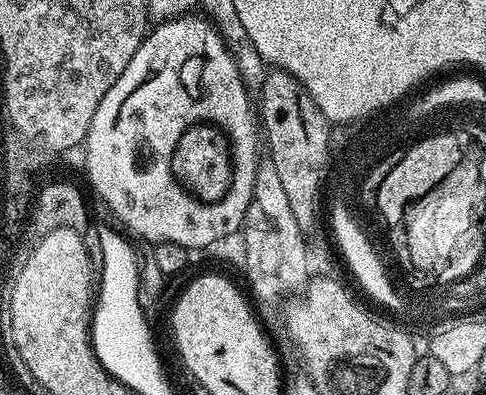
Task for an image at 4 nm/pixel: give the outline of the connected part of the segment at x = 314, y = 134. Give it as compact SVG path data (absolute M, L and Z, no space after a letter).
M275 66L264 75L263 108L261 104L261 126L265 131L265 148L275 165L277 178L285 189L285 198L300 222L308 222L315 216L315 203L319 200L329 176L331 162L331 123L319 109L309 90L292 72Z

